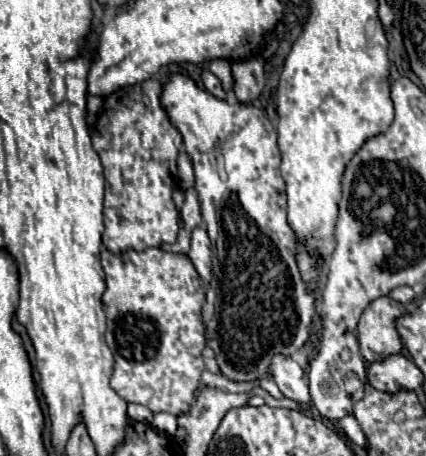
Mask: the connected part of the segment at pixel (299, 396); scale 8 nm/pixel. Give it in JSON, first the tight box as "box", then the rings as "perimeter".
{"box":[268,355,310,403],"perimeter":[[[274,355],[268,369],[284,397],[294,399],[298,403],[310,403],[306,373],[296,361],[286,355]]]}

